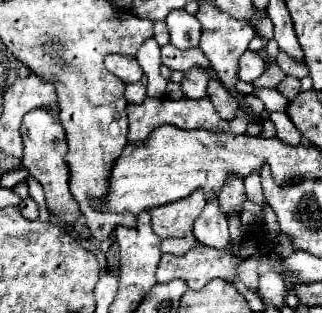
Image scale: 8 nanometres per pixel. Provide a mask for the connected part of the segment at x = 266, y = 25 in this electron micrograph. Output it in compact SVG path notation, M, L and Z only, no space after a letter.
M268 16L260 20L251 20L249 23L253 27L259 26L259 34L261 38L265 38L268 41L273 38L273 25Z

